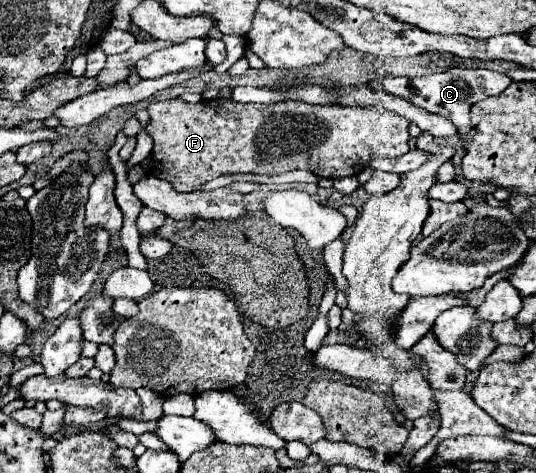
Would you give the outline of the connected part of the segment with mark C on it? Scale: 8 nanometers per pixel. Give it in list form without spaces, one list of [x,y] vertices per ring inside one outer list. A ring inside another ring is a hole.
[[[451,67],[443,73],[431,73],[423,77],[385,77],[381,81],[383,89],[391,95],[403,97],[411,101],[417,107],[427,109],[429,113],[449,117],[455,127],[463,127],[469,123],[469,107],[481,99],[487,99],[491,95],[499,95],[507,89],[511,79],[505,73],[489,71],[489,69],[461,69],[461,67]]]

